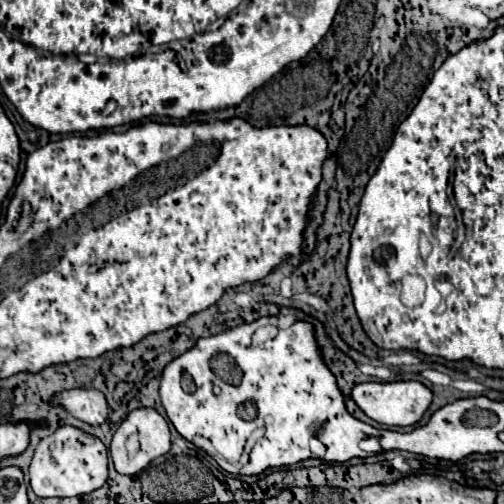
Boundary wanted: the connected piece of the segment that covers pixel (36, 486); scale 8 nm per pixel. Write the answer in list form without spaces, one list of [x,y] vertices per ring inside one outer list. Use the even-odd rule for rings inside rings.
[[[72,425],[58,427],[52,435],[42,439],[30,465],[30,483],[38,497],[76,497],[92,493],[94,489],[102,487],[106,479],[108,451],[104,443],[98,437],[92,437]]]

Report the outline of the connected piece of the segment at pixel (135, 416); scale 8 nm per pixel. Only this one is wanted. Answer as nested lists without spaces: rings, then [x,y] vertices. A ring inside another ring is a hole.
[[[140,407],[134,409],[126,415],[118,431],[114,433],[114,439],[110,443],[110,455],[114,461],[114,467],[122,475],[134,475],[140,469],[144,469],[152,459],[164,455],[170,451],[170,429],[166,419],[150,407]]]

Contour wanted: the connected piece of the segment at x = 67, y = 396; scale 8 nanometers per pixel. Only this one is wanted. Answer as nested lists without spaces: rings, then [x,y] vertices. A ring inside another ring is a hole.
[[[66,389],[56,393],[50,405],[66,409],[90,425],[102,425],[108,417],[106,397],[98,389]]]

